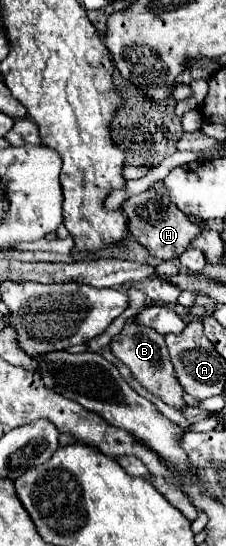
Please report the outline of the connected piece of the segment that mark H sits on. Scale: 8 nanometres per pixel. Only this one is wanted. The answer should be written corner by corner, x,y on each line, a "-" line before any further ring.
147,189
143,191
141,195
135,195
135,197
129,197
125,203
123,203
123,211
129,219
129,231
131,235
153,255
153,257
159,257
163,261
169,261
169,259
175,259
179,257
189,245
191,241
201,233
205,231
209,225
207,221
201,221
201,223
193,223
189,221
189,217
185,213
179,211
179,207
167,197
167,195
159,195
155,193
153,189

